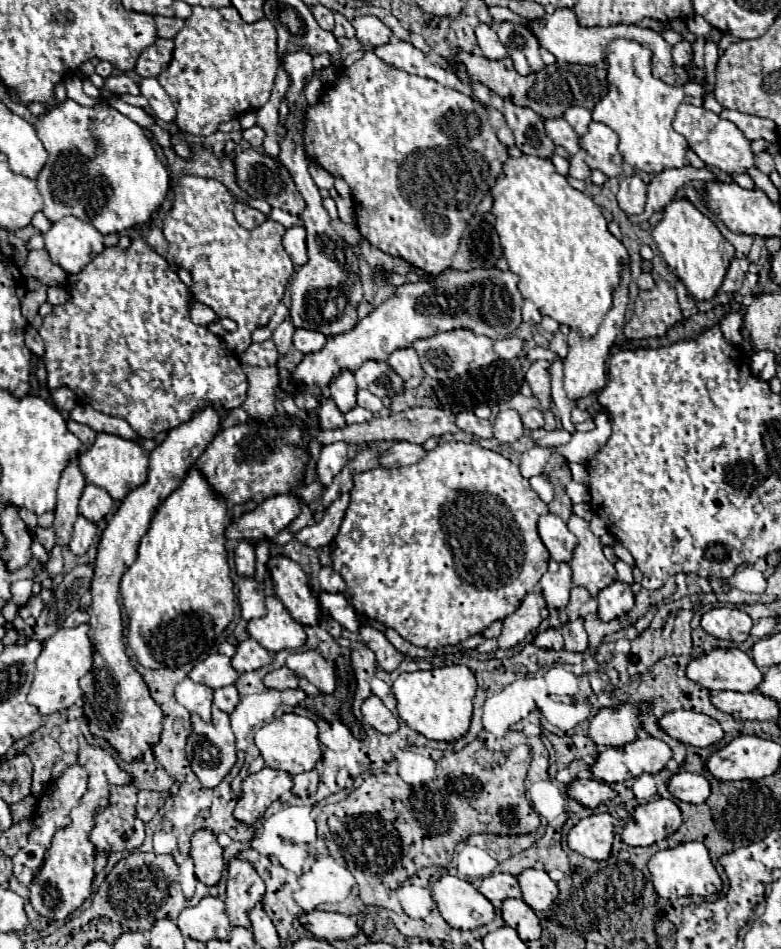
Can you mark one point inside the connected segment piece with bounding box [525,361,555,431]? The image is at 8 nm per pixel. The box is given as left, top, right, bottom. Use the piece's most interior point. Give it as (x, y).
(537, 375)

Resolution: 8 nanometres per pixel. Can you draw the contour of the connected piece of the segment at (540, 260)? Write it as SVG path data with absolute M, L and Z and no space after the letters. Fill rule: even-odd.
M523 155L519 159L509 157L503 175L491 189L495 199L491 213L497 217L497 233L501 239L503 255L507 257L509 271L519 275L519 291L525 299L533 301L541 315L569 325L581 337L589 339L597 333L605 313L613 305L613 293L621 283L623 265L631 263L625 245L613 237L607 229L607 221L601 209L591 197L573 189L563 175L557 173L551 159Z

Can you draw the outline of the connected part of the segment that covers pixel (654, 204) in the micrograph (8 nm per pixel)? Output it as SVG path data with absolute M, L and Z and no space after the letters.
M685 165L683 169L667 169L667 171L657 173L649 183L645 211L641 215L629 217L629 221L637 225L641 221L647 221L655 211L663 211L671 203L671 199L675 197L677 189L689 181L695 181L695 179L709 181L709 179L715 179L715 175L707 169L695 169L691 165Z

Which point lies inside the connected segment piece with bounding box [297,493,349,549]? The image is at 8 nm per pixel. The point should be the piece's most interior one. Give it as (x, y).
(322, 534)

